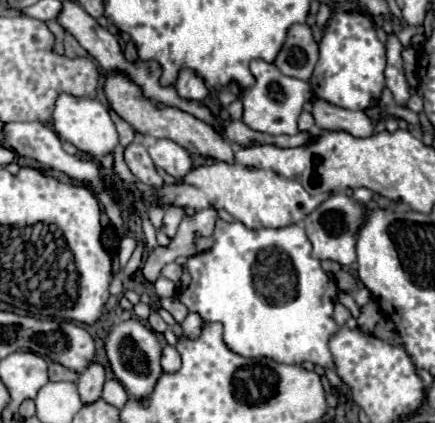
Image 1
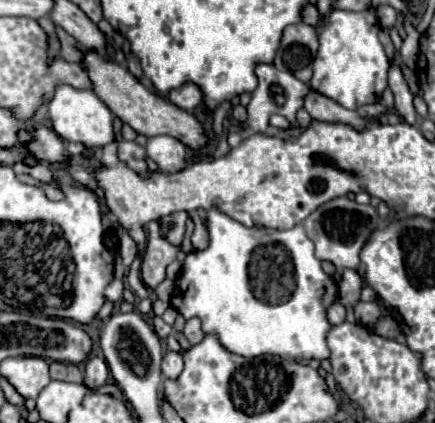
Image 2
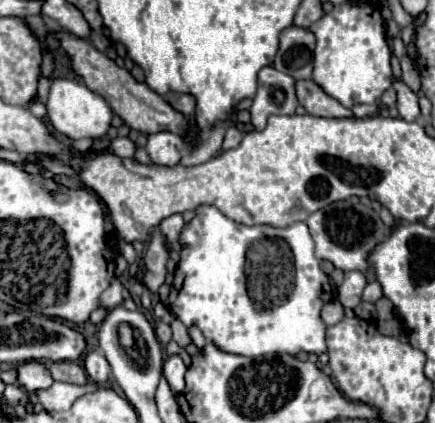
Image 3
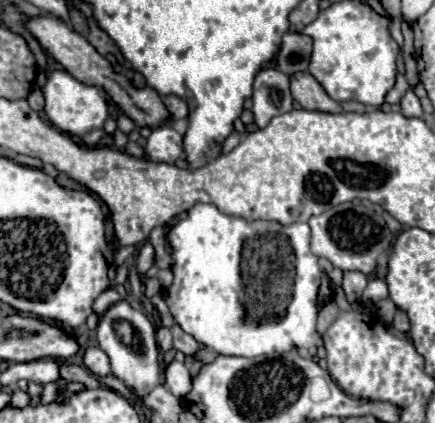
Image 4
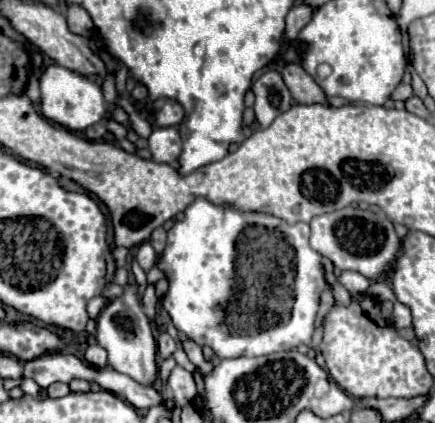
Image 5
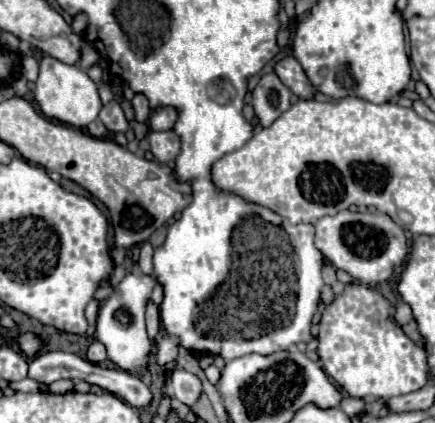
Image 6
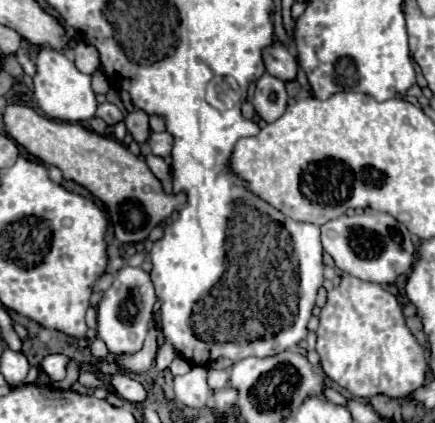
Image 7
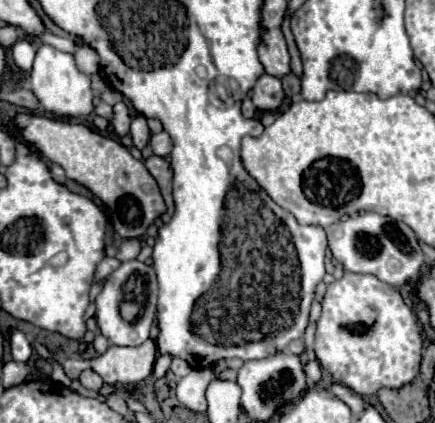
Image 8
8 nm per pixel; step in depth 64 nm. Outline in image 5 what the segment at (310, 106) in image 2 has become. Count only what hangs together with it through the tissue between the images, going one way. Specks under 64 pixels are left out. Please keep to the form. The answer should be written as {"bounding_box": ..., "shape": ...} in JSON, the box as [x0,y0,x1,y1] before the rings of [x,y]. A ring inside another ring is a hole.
{"bounding_box":[280,62,326,104],"shape":[[[290,62],[286,64],[282,70],[280,70],[282,78],[284,78],[284,84],[288,86],[292,98],[298,102],[298,104],[314,104],[314,102],[326,102],[326,96],[324,92],[320,90],[320,86],[304,72],[304,68],[296,62]]]}

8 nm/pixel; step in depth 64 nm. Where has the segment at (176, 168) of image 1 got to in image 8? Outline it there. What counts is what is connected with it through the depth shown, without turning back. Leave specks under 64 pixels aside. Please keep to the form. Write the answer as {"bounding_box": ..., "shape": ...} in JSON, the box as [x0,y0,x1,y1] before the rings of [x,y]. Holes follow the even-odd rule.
{"bounding_box":[150,132,172,156],"shape":[[[166,132],[152,134],[150,146],[152,146],[152,150],[154,150],[156,156],[168,156],[172,152],[172,138]]]}

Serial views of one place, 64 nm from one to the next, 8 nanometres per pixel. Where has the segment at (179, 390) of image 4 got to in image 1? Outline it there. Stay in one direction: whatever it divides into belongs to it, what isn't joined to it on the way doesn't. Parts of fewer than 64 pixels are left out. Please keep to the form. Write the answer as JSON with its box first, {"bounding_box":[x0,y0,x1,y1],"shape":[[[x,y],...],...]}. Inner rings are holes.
{"bounding_box":[162,346,180,374],"shape":[[[166,346],[162,350],[162,370],[166,374],[174,374],[174,372],[180,370],[180,354],[176,352],[176,348]]]}

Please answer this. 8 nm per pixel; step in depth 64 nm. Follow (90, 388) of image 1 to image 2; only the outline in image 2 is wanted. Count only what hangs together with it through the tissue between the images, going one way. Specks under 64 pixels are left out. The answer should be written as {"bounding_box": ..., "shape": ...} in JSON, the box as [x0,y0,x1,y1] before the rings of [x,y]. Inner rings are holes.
{"bounding_box":[84,356,108,386],"shape":[[[88,356],[84,368],[84,382],[88,386],[104,386],[108,380],[108,366],[100,356]]]}

